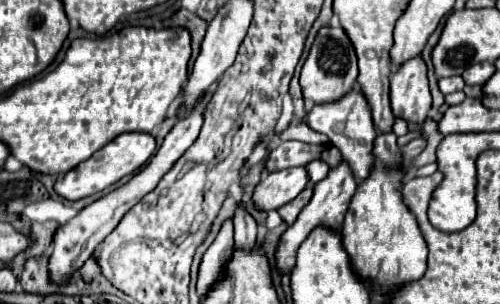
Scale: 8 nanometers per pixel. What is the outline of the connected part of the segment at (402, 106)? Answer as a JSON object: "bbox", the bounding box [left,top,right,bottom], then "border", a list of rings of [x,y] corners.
{"bbox":[390,55,432,125],"border":[[[416,55],[416,59],[408,59],[408,63],[390,77],[390,101],[396,117],[418,125],[424,123],[432,105],[426,73],[428,69],[422,55]]]}

